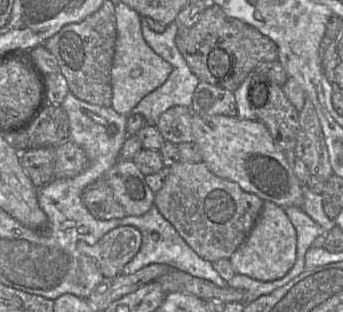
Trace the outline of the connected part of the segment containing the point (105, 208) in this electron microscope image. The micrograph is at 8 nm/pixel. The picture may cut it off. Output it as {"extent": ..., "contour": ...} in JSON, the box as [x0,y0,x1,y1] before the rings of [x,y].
{"extent":[82,179,127,220],"contour":[[[102,179],[83,190],[82,201],[96,219],[111,220],[127,216],[123,206],[116,201],[111,188]]]}

